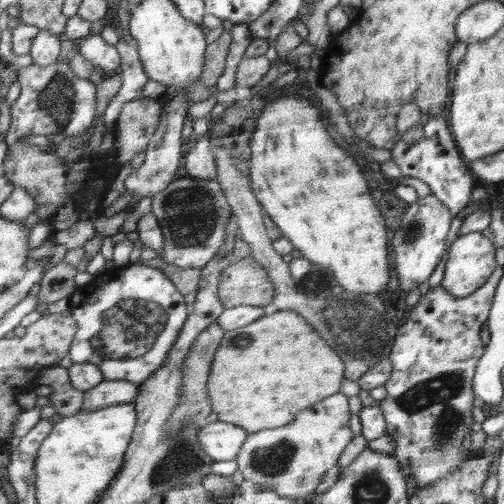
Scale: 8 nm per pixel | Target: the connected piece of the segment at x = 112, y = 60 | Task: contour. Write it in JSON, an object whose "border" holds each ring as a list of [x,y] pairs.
{"border":[[[100,34],[80,39],[77,43],[82,56],[101,68],[106,77],[122,71],[122,56],[118,48],[108,44]]]}

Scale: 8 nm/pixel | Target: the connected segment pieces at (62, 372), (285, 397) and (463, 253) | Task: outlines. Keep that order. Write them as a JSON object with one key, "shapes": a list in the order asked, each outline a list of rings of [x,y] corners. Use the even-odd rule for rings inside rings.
{"shapes":[[[[52,365],[40,373],[42,385],[52,387],[51,406],[63,417],[75,416],[82,411],[86,393],[74,387],[71,370],[60,365]]],[[[294,311],[270,316],[227,331],[216,353],[208,386],[219,421],[236,424],[247,434],[290,424],[298,412],[338,392],[344,363]]],[[[470,232],[464,236],[459,236],[451,244],[450,251],[447,251],[448,258],[441,280],[441,287],[447,289],[452,296],[464,298],[478,291],[480,287],[490,278],[490,274],[498,267],[494,260],[496,248],[488,238],[484,238],[480,232]]]]}

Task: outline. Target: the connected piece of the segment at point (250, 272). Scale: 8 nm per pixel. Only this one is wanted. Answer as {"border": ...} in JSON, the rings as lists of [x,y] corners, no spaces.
{"border":[[[248,256],[235,260],[223,274],[220,296],[228,309],[236,305],[265,307],[274,302],[275,285],[267,269]]]}

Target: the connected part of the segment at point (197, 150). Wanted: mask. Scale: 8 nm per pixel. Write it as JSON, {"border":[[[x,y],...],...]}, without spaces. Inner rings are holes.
{"border":[[[209,133],[199,138],[194,147],[188,148],[185,156],[185,175],[217,180],[219,178],[219,164],[212,148]]]}

